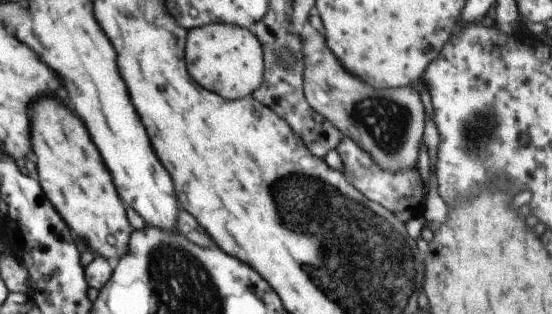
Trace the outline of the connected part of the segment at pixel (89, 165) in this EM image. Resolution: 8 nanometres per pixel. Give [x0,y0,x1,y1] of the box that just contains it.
[32,99,130,260]

